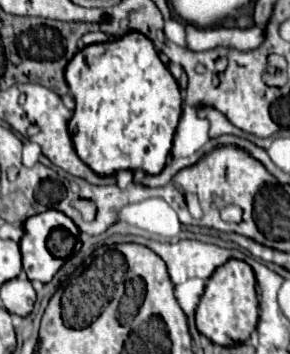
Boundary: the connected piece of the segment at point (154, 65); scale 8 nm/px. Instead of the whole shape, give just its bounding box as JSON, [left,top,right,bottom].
[64,31,182,175]

